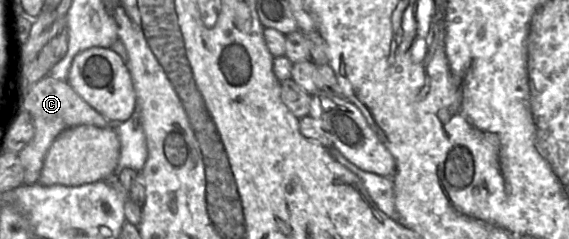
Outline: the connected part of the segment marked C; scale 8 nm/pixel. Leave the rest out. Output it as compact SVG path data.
M47 75L47 76L43 77L41 80L39 80L37 83L35 83L31 87L30 91L24 96L24 99L23 99L23 108L22 109L28 111L28 113L30 114L30 116L31 116L31 118L33 120L33 125L34 125L34 137L33 137L33 139L18 154L19 158L21 160L21 163L23 165L23 168L24 168L24 184L35 184L35 183L38 183L38 180L39 180L39 177L40 177L40 174L41 174L41 170L42 170L42 166L43 166L43 162L44 162L44 158L45 158L45 156L46 156L46 154L47 154L50 146L54 142L54 140L64 130L69 129L71 127L79 126L79 125L93 125L93 126L97 126L97 127L108 127L109 125L117 125L117 124L111 124L104 116L102 116L99 112L97 112L94 108L92 108L87 102L85 102L74 91L74 89L71 87L71 85L68 83L68 81L57 80L57 79L51 77L50 75Z

